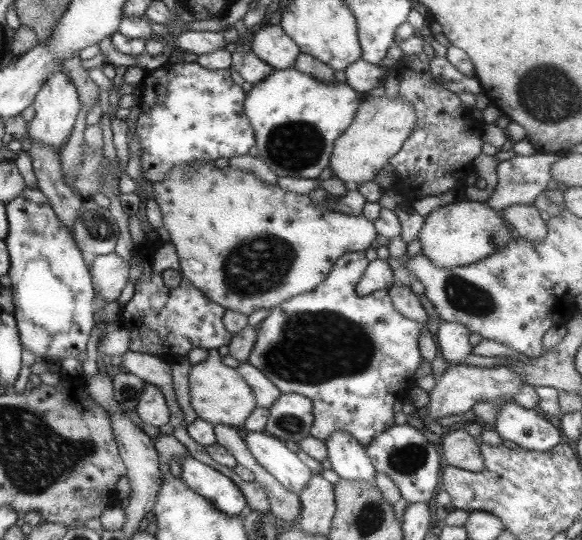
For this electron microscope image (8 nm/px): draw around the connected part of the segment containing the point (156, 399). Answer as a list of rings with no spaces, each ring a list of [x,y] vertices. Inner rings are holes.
[[[146,382],[138,404],[135,406],[135,412],[144,424],[153,427],[159,428],[169,423],[169,411],[162,392],[156,386]]]

